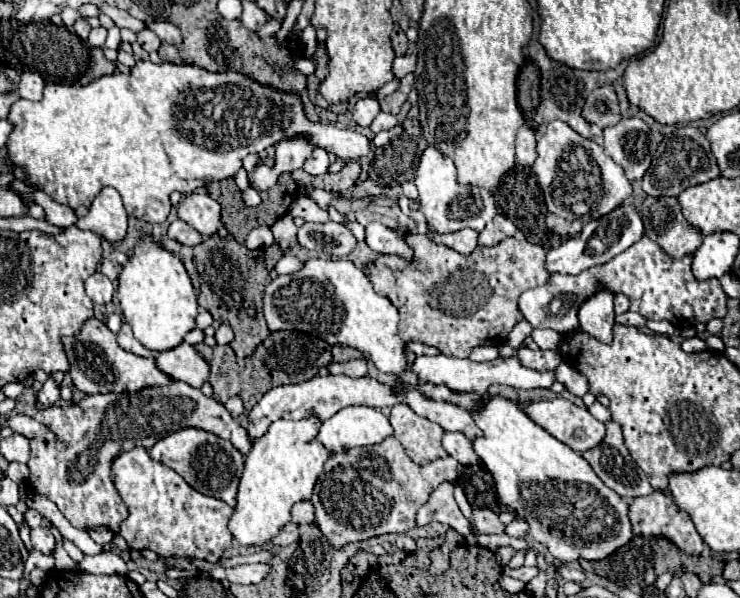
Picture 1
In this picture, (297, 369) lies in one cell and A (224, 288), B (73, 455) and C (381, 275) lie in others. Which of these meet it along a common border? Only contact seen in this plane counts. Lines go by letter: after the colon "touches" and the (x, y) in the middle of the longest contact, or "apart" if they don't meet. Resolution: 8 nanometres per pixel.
A: touches (245, 356)
B: touches (218, 401)
C: apart

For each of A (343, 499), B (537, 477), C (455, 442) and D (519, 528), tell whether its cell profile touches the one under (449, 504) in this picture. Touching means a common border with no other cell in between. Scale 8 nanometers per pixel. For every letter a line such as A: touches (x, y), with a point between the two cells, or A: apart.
A: touches (428, 498)
B: apart
C: apart
D: apart

